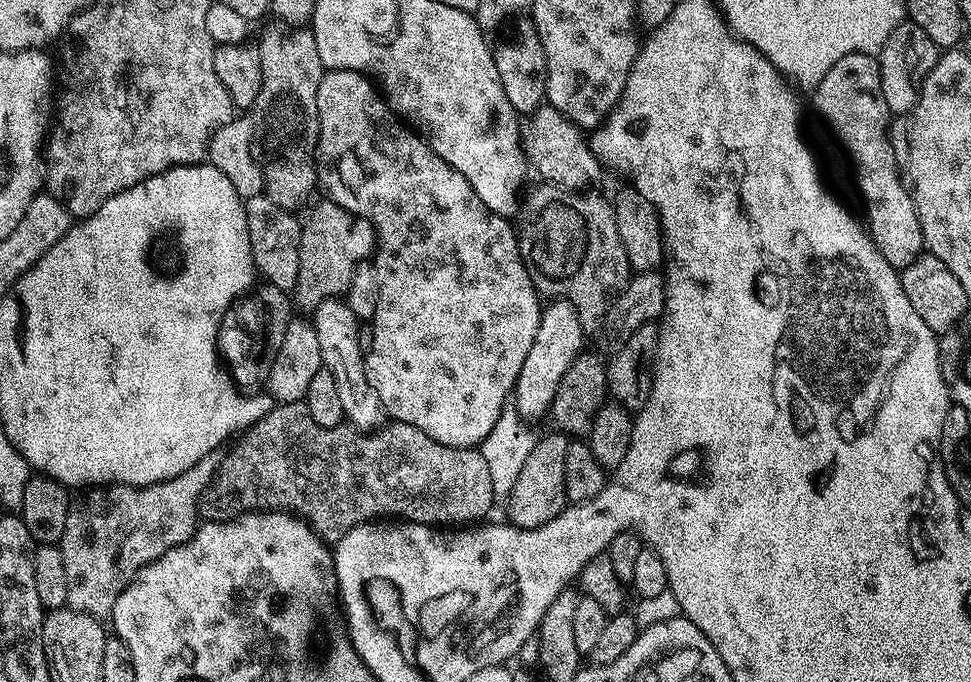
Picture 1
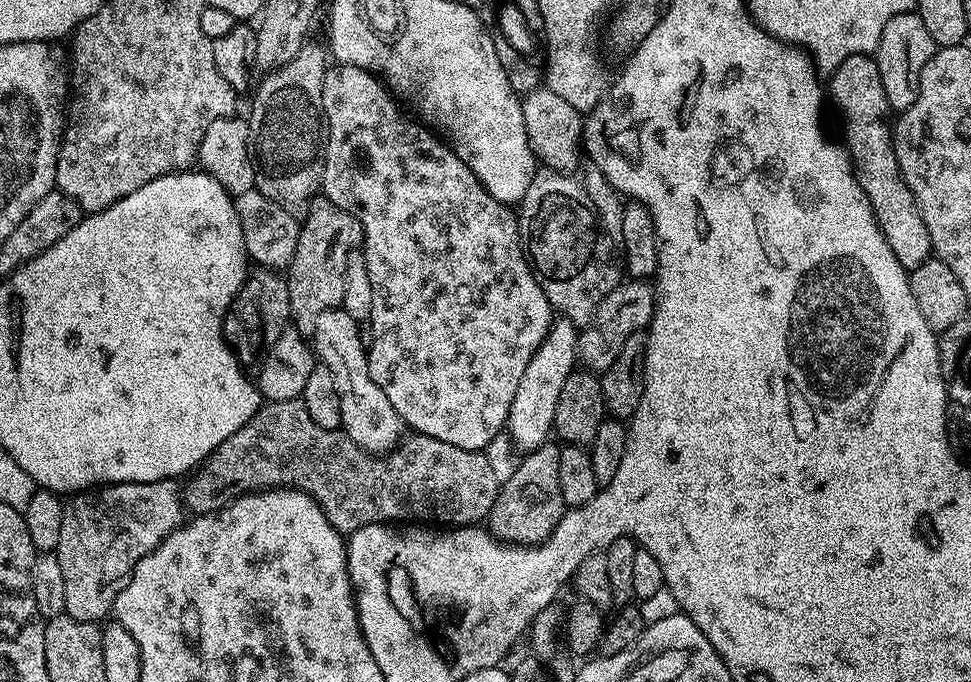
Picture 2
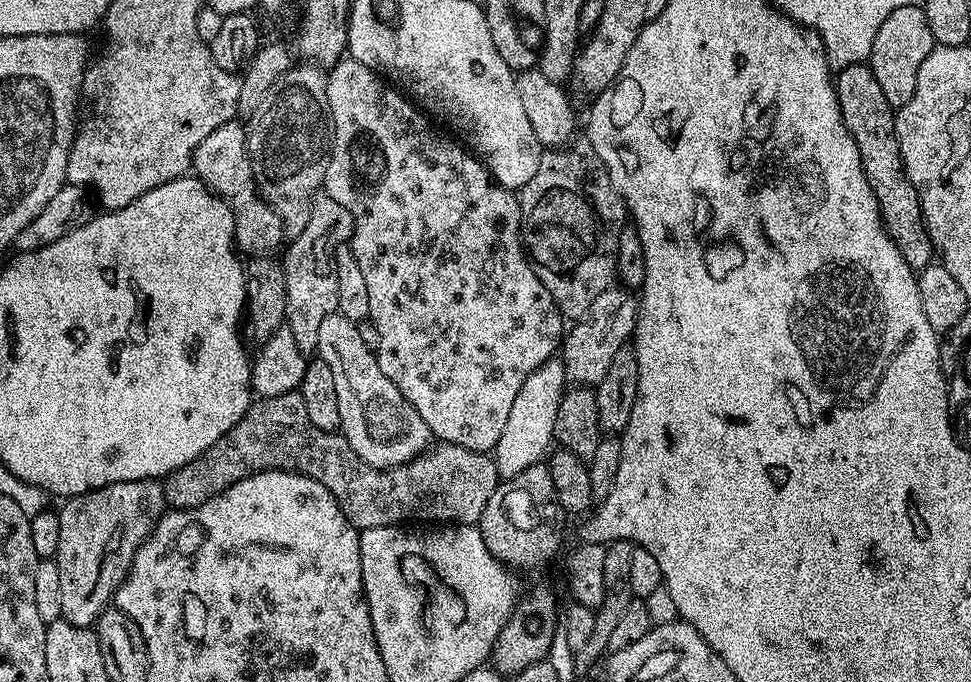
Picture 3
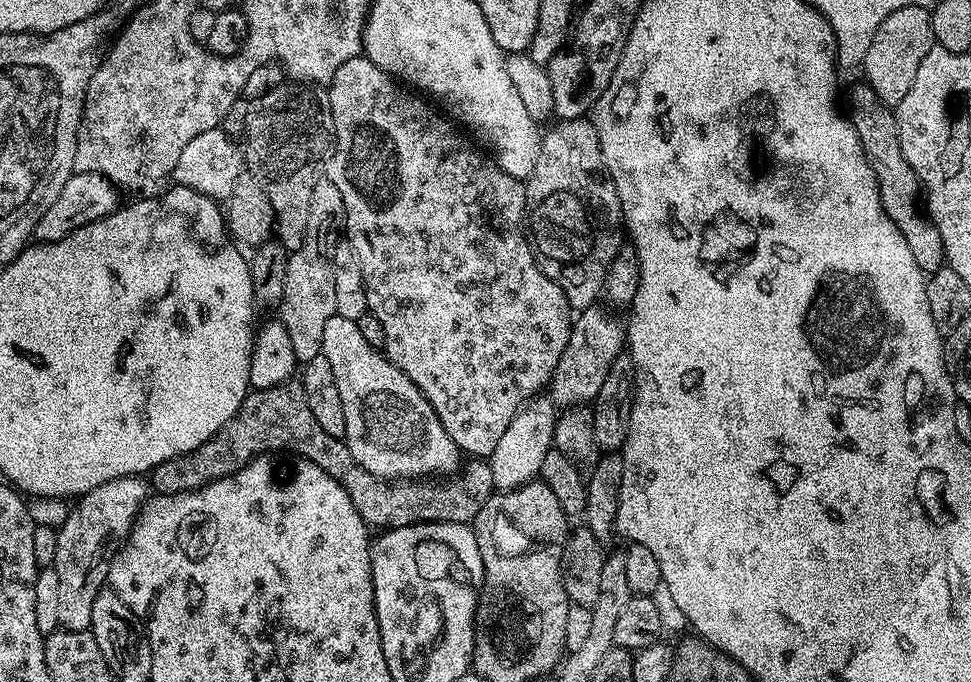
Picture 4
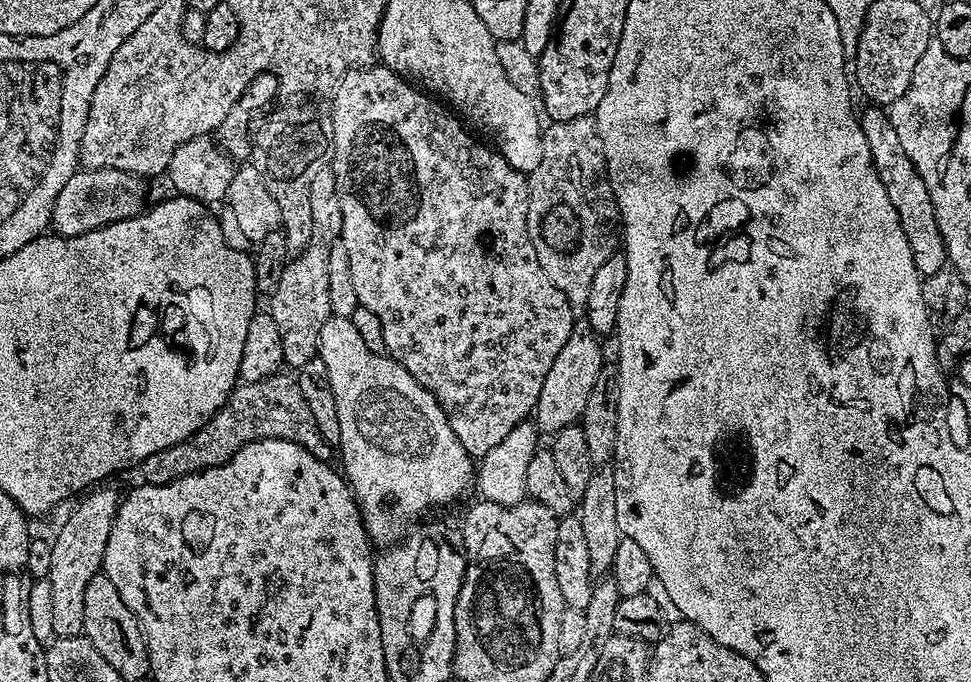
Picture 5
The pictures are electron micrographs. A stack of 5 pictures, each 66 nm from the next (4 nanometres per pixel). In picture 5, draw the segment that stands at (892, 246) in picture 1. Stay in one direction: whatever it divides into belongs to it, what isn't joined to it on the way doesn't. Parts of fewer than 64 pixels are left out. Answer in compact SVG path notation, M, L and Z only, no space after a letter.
M868 106L865 112L859 113L858 119L862 126L862 134L866 134L872 161L878 170L878 178L882 178L882 186L886 186L890 206L894 206L898 214L898 222L906 234L906 242L910 242L910 254L914 258L914 266L919 270L921 277L938 274L948 264L948 251L938 230L938 222L932 209L930 194L926 190L926 182L922 182L914 162L906 158L902 150L902 142L898 142L898 134L894 130L894 122L890 122L887 111L883 107Z

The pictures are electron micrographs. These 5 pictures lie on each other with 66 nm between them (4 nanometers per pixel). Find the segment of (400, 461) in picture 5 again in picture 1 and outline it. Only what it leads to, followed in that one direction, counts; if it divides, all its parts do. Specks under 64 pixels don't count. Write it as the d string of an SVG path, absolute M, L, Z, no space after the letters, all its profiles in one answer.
M337 298L322 302L314 309L312 325L318 334L318 346L322 346L324 367L334 374L334 383L338 386L338 395L342 402L344 419L353 428L375 430L385 423L386 413L378 402L374 390L364 373L364 353L358 348L358 330L361 321L350 310L347 299Z

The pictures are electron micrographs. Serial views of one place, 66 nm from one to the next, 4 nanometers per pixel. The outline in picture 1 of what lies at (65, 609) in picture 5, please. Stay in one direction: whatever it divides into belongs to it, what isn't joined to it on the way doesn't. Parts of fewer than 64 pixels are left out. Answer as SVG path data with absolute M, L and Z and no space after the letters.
M219 451L211 452L206 454L206 458L194 462L190 470L178 474L178 478L147 484L141 488L133 488L130 484L97 486L85 491L81 500L73 499L68 505L66 530L62 530L58 545L62 562L66 566L67 607L97 618L107 617L118 594L126 590L126 586L146 565L162 558L166 550L189 540L198 527L200 498L216 476L221 459Z

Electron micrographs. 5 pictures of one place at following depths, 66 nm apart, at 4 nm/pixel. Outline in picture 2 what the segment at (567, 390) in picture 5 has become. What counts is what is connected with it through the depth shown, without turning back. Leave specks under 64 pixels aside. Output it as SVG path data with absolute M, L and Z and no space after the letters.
M629 279L621 282L596 308L591 324L583 329L576 338L576 358L581 369L603 374L618 358L618 350L630 338L630 334L647 329L652 321L652 311L656 308L656 294L651 283Z

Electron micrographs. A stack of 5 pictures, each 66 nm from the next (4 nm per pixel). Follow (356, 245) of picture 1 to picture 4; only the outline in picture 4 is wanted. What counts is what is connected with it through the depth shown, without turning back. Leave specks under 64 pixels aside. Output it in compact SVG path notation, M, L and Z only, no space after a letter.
M331 178L317 179L312 195L310 222L306 226L306 238L301 248L288 256L284 275L286 290L282 290L282 302L278 309L278 319L282 326L286 326L286 334L290 334L294 354L300 362L321 355L322 334L326 330L326 322L330 322L330 318L336 315L331 248L341 239L345 218L346 206L342 202L342 194L338 194L338 186L334 186Z

